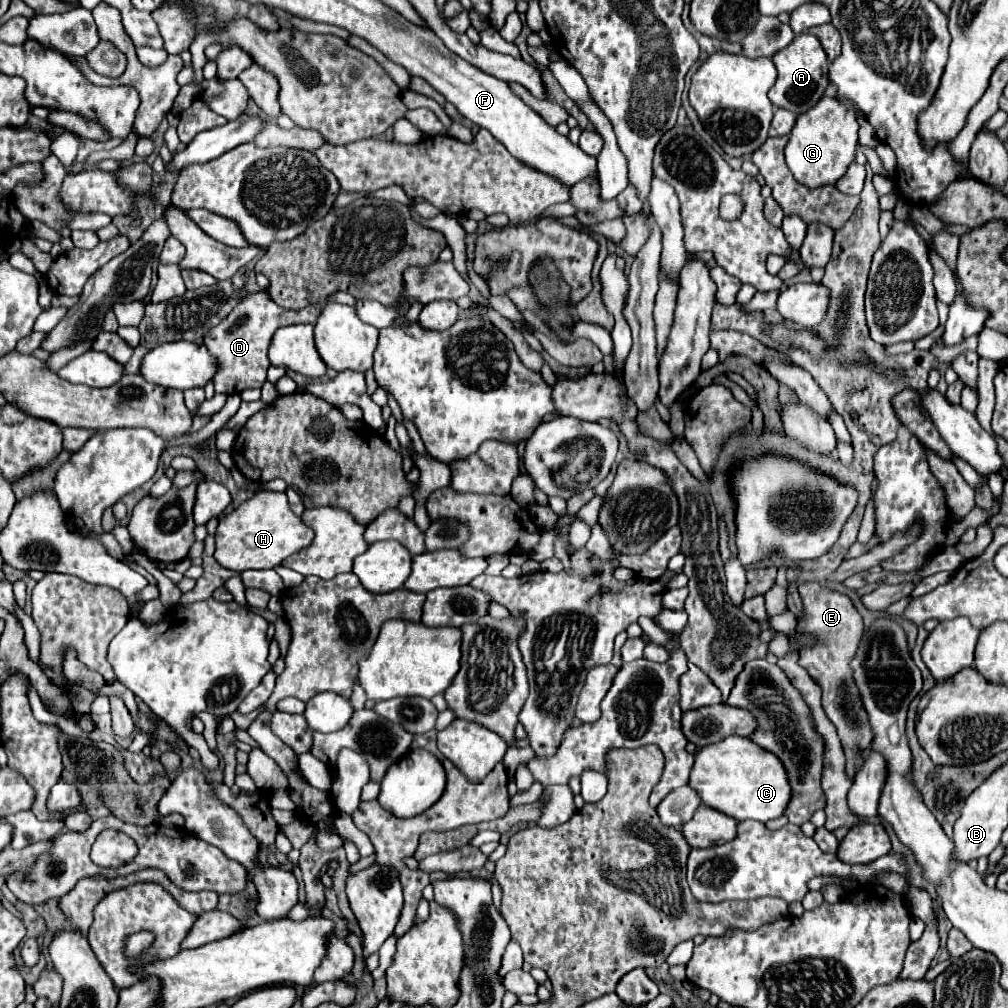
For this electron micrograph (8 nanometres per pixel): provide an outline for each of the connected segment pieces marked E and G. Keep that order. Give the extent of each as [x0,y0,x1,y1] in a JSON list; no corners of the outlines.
[[797,583,873,779],[785,95,859,187]]

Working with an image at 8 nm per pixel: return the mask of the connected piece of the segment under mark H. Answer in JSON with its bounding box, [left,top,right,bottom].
[215,491,315,571]

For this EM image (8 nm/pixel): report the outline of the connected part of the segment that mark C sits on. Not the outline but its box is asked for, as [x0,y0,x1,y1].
[689,735,791,823]

